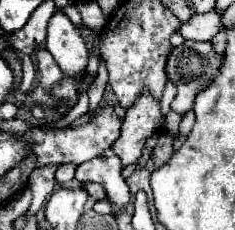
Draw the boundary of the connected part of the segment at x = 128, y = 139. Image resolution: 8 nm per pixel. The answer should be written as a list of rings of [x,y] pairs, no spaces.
[[[139,98],[139,102],[127,110],[125,122],[121,126],[121,136],[111,146],[111,150],[121,158],[123,166],[137,164],[147,138],[161,126],[163,114],[159,110],[159,102],[151,102],[151,98]]]

